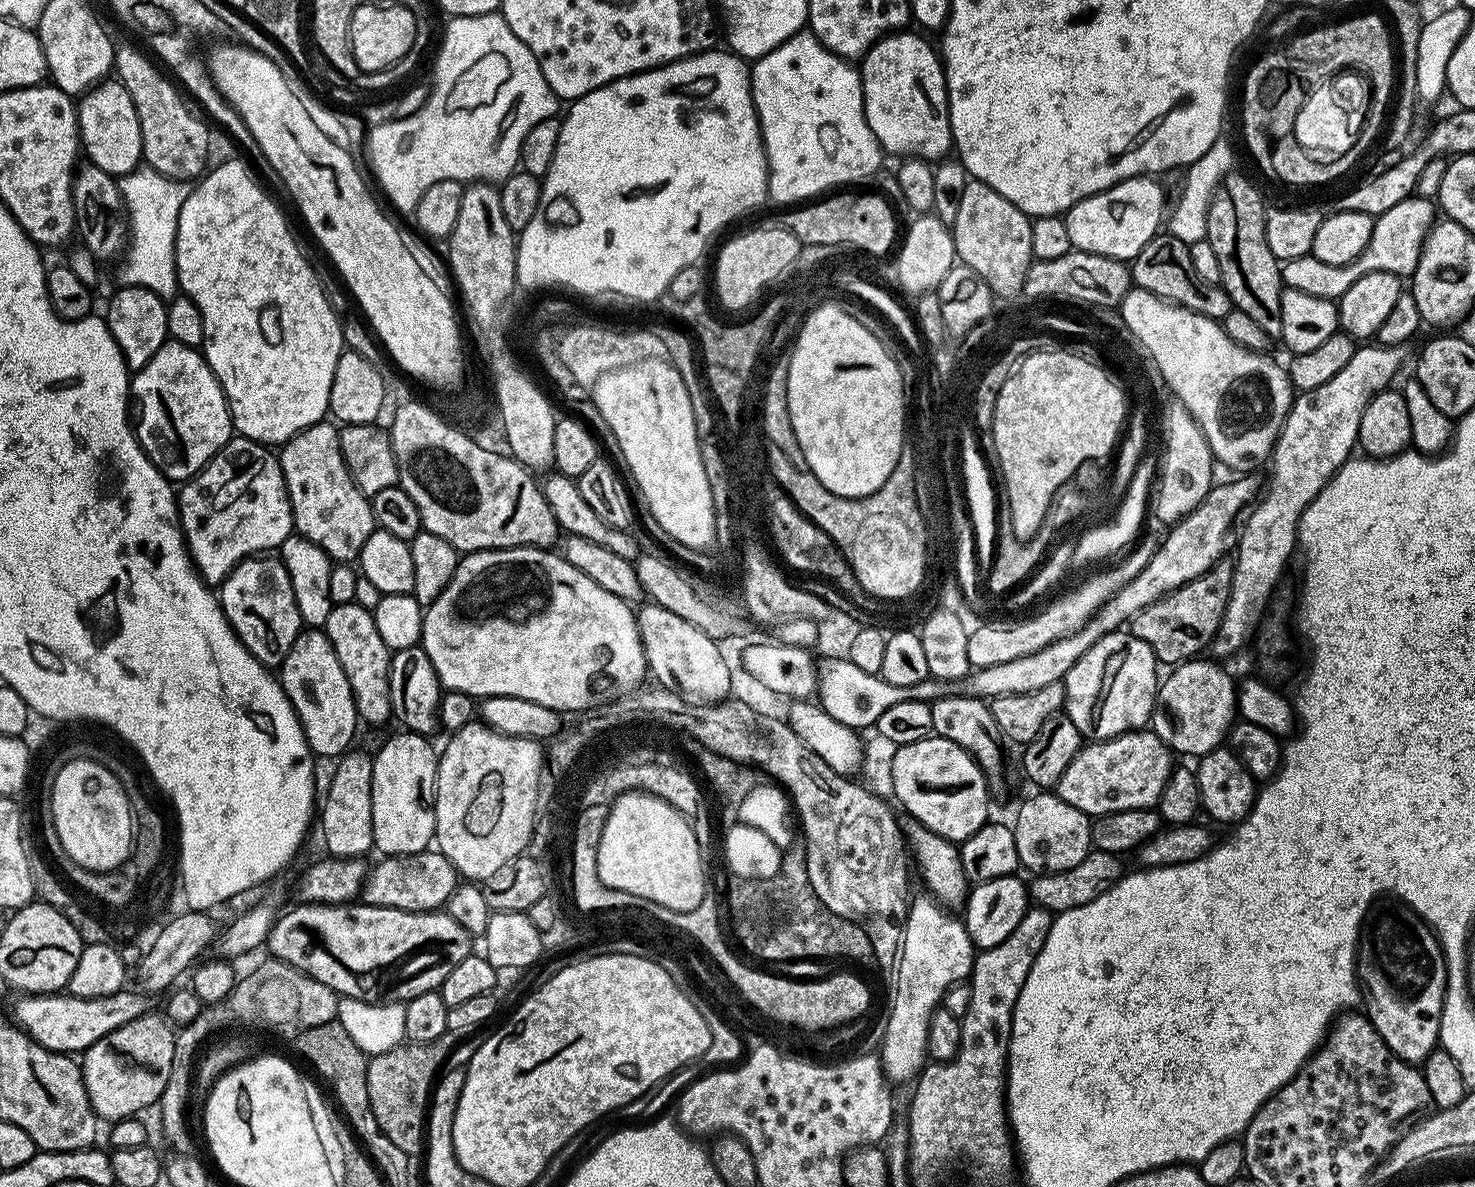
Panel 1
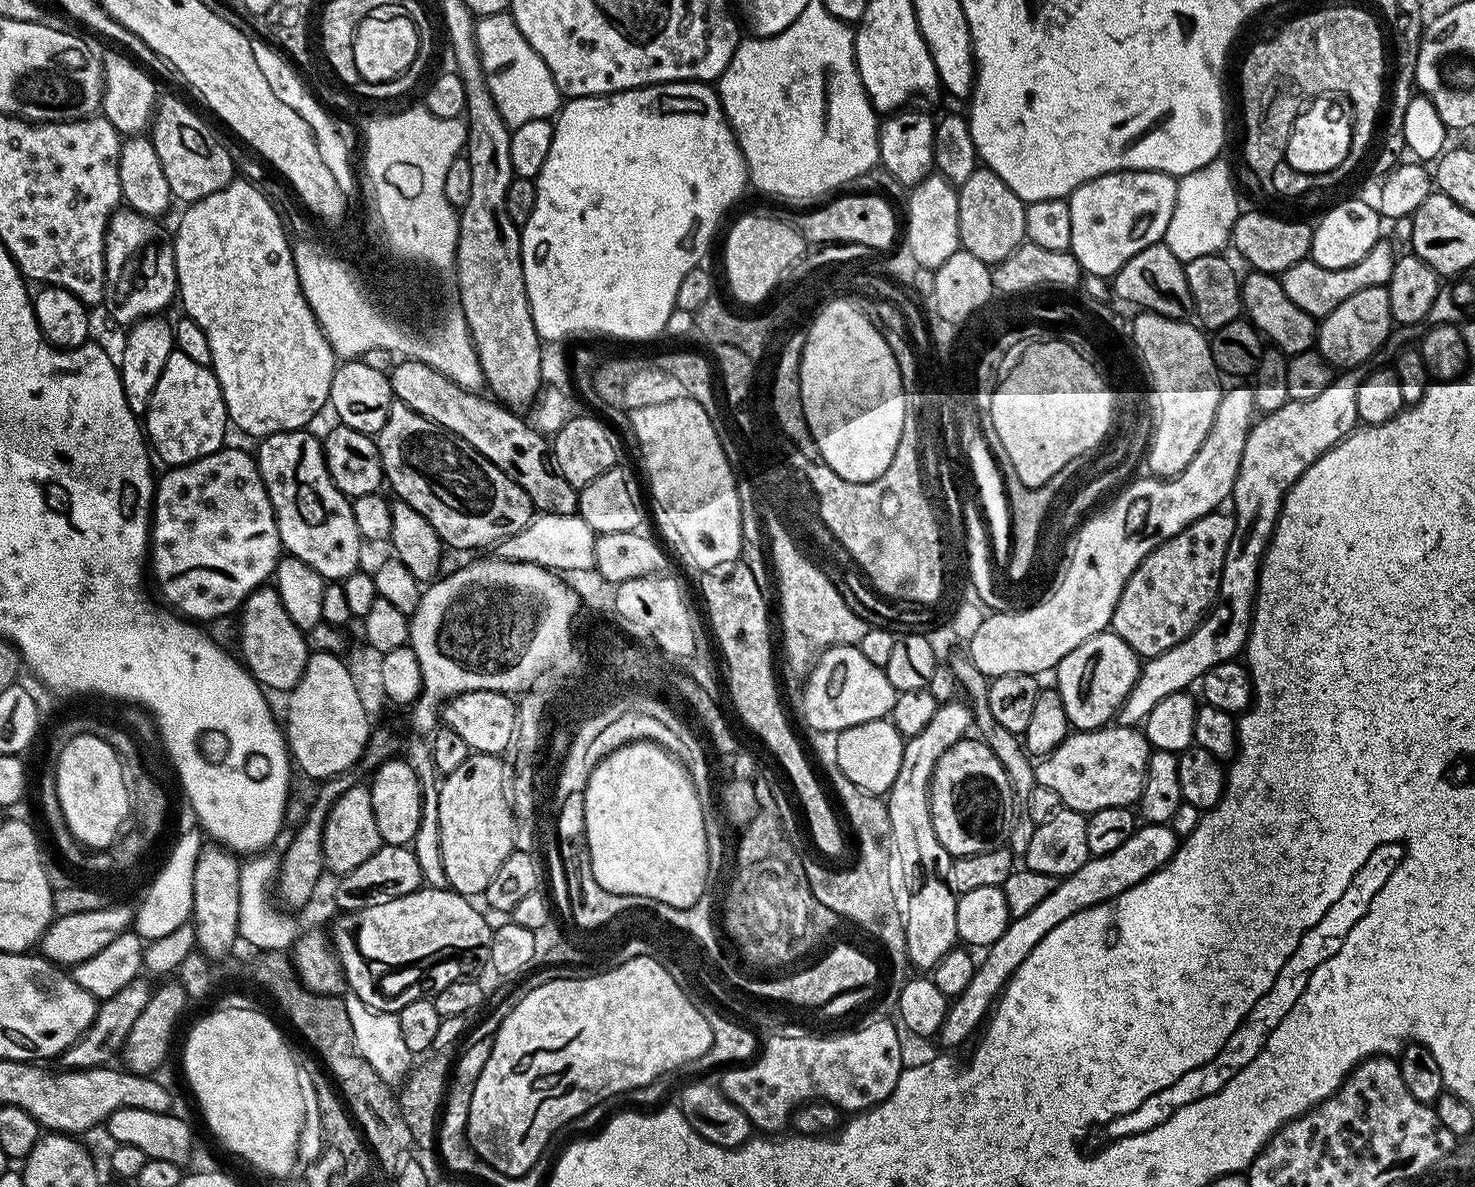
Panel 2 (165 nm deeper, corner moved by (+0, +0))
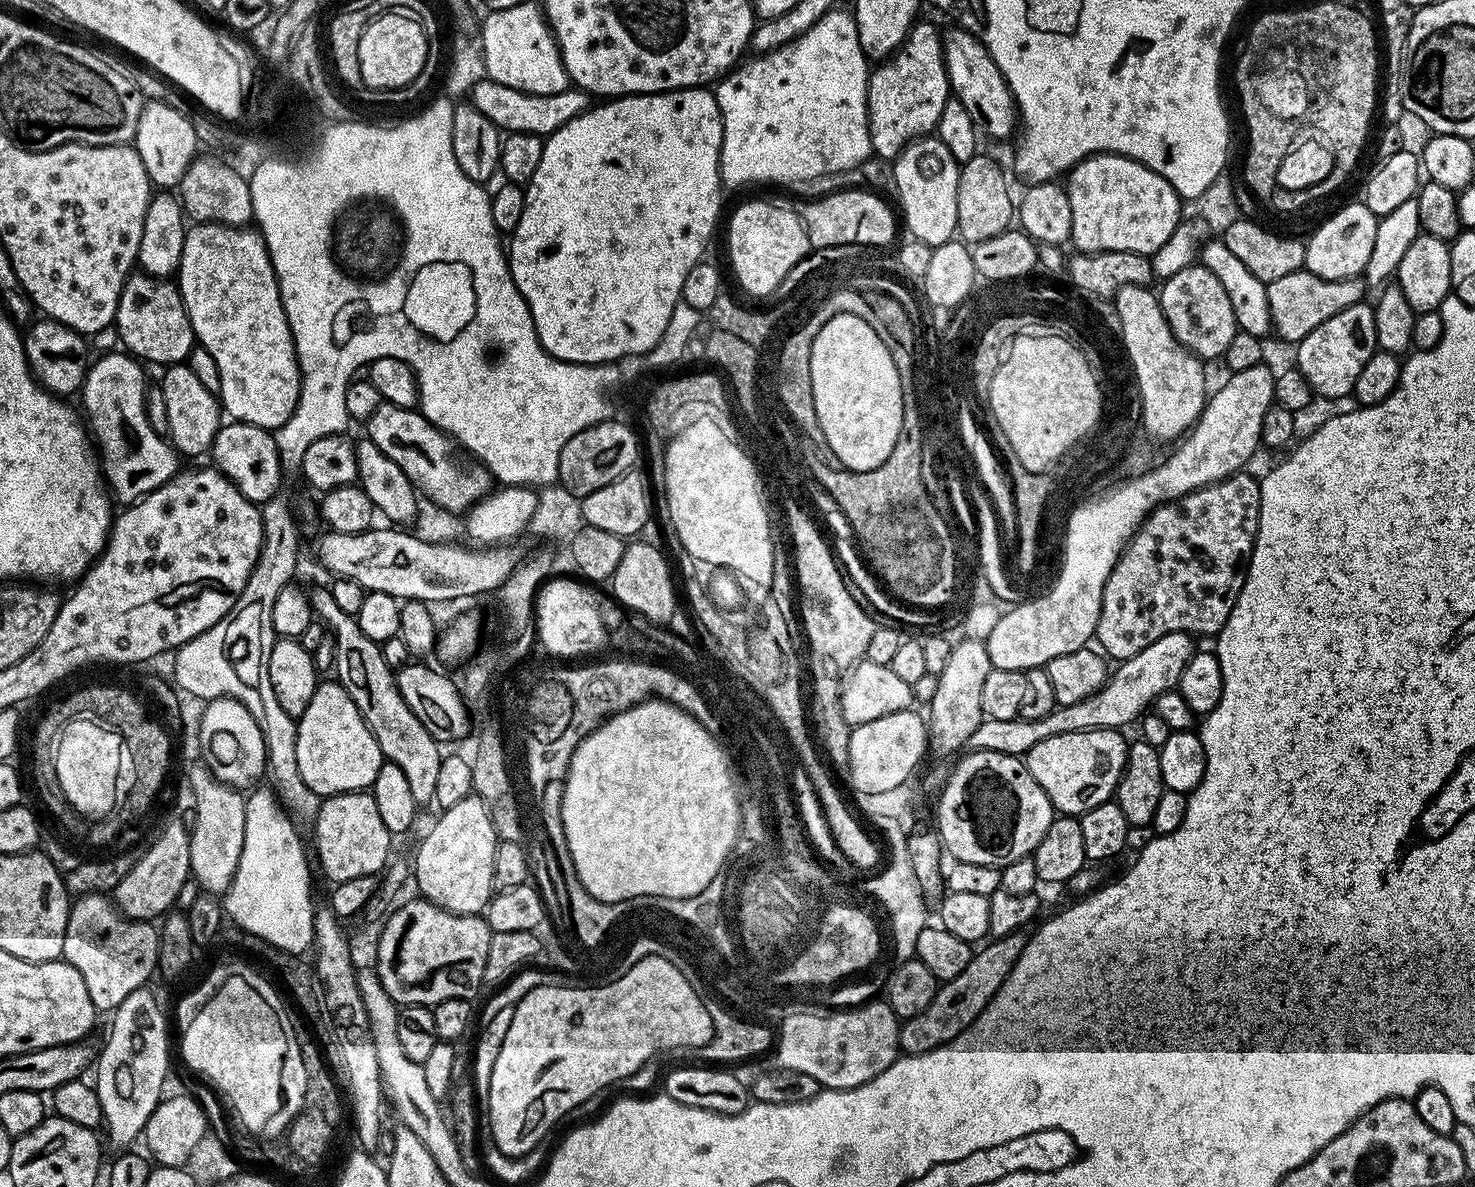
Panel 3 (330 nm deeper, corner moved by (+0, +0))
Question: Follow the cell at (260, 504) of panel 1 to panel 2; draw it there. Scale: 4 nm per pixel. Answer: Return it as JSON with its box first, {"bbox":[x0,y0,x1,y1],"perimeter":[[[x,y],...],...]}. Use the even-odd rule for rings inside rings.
{"bbox":[150,446,282,622],"perimeter":[[[225,446],[193,464],[167,469],[154,488],[150,517],[150,576],[156,579],[159,599],[192,622],[216,620],[237,611],[252,591],[273,575],[282,555],[276,515],[251,451]]]}

